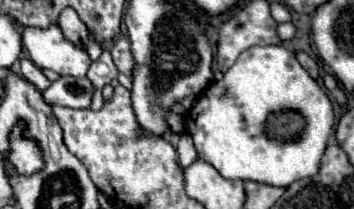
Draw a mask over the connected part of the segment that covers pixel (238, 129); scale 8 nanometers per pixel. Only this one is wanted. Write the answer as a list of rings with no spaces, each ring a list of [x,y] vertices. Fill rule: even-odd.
[[[256,45],[240,53],[238,61],[224,73],[224,77],[214,81],[196,99],[186,119],[186,131],[194,141],[198,157],[210,163],[222,177],[258,181],[274,187],[288,187],[294,181],[318,173],[320,157],[324,155],[328,137],[334,131],[332,127],[334,111],[328,95],[298,63],[296,55],[282,45]]]

